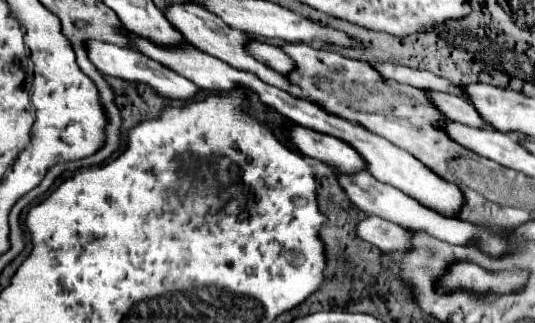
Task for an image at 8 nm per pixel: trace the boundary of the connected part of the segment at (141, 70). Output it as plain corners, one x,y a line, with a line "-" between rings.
86,41
86,51
88,51
90,61
92,61
104,75
150,85
150,87
154,89
154,93
158,93
160,97
174,99
174,101
190,101
190,99
196,97
198,91
200,91
200,87
196,87
196,85
194,85
192,81
188,81
186,77
174,73
174,71
168,69
166,65
162,65
162,63
158,63
158,61
154,61
154,59
142,55
142,53
136,53
136,51
130,51
130,49
122,49
122,47
116,47
116,45
108,45
108,43
102,43
102,41

